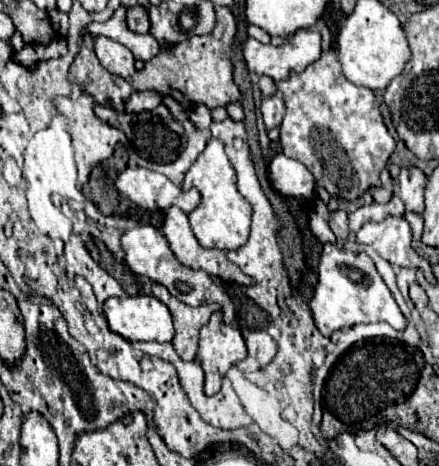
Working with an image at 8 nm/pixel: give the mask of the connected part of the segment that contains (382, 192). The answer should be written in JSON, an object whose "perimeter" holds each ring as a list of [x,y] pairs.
{"perimeter":[[[387,169],[380,174],[380,180],[381,187],[371,187],[369,193],[373,195],[373,199],[377,203],[387,203],[391,199],[391,195],[393,195],[393,181],[391,181],[391,175],[389,175]]]}

